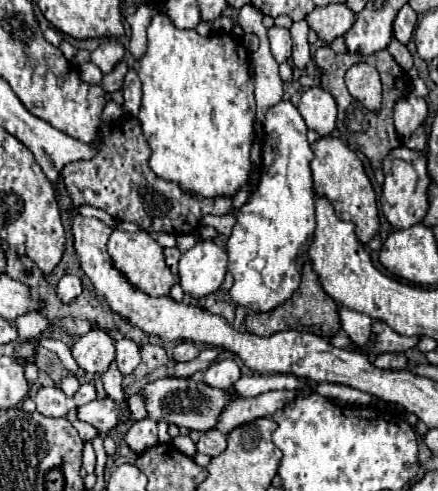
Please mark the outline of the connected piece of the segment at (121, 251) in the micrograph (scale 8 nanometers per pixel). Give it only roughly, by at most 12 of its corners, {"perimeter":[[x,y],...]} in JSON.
{"perimeter":[[115,230],[115,268],[149,296],[167,296],[175,276],[149,232]]}

